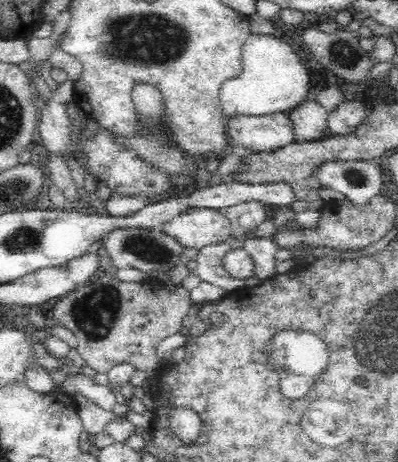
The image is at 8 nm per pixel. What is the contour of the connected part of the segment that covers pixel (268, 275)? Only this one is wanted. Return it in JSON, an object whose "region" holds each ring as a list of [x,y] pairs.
{"region":[[[249,237],[244,241],[244,248],[252,257],[254,276],[257,277],[260,283],[267,282],[277,273],[275,270],[275,253],[278,247],[269,237]]]}

